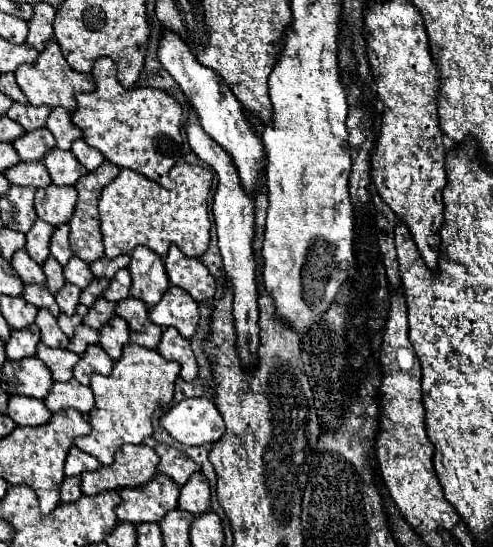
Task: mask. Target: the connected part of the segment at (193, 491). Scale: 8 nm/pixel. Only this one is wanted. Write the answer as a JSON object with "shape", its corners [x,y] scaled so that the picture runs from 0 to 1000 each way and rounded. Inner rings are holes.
{"shape":[[[400,861],[367,890],[359,927],[371,934],[383,934],[391,941],[404,941],[404,938],[424,934],[424,909],[428,909],[424,883],[420,883],[416,868],[408,861]]]}

